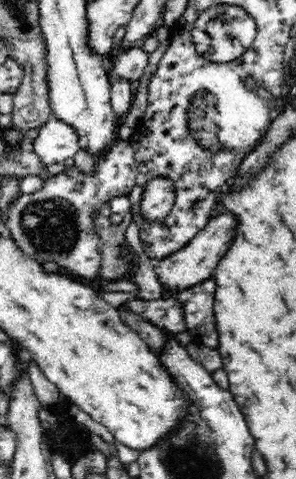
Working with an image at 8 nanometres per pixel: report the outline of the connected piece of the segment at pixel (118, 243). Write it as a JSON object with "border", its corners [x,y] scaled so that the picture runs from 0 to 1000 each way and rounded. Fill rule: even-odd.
{"border":[[[446,441],[416,447],[402,468],[378,466],[331,443],[321,449],[318,472],[341,497],[341,564],[334,574],[351,585],[422,585],[456,572],[466,562],[466,530],[436,514],[426,501],[426,480],[446,461]]]}

